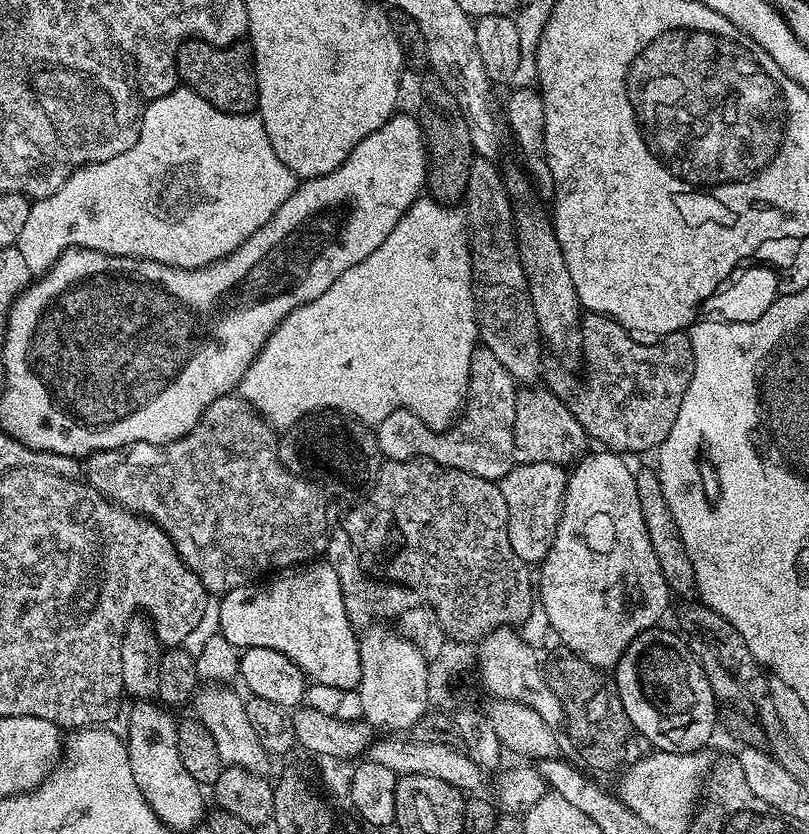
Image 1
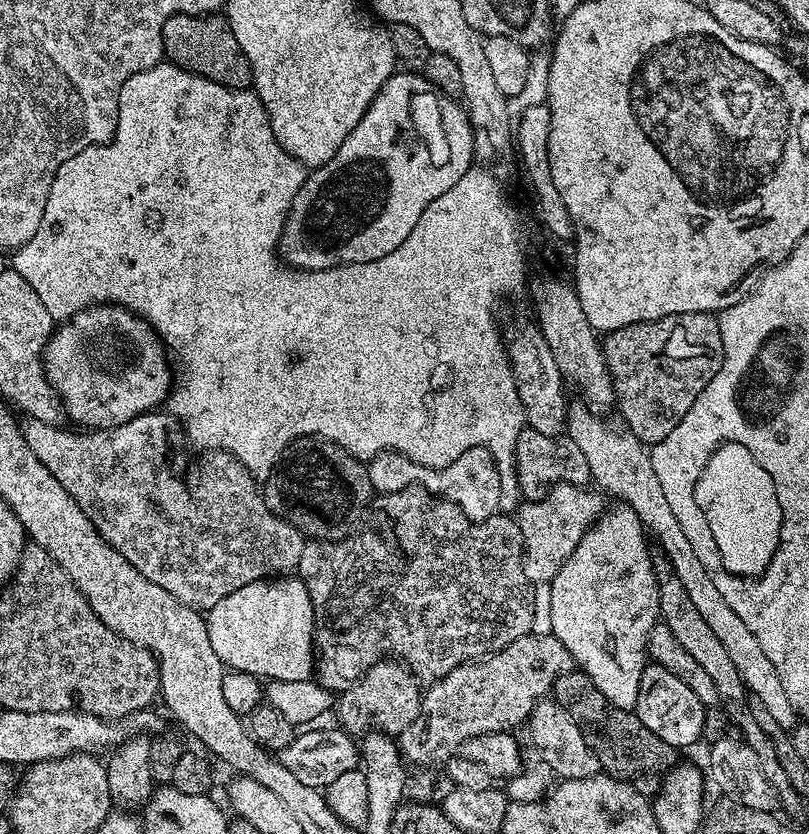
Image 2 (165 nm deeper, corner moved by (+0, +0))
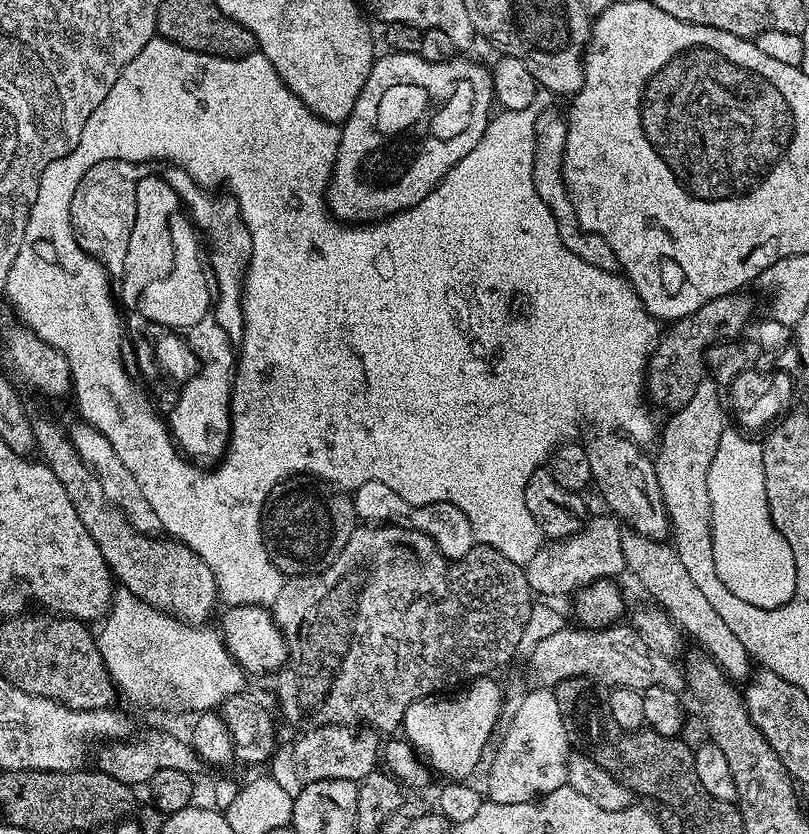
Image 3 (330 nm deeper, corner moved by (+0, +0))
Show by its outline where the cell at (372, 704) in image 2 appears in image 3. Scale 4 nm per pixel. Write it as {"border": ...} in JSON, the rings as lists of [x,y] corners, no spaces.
{"border":[[[327,724],[321,728],[305,731],[300,741],[292,744],[294,762],[304,782],[346,778],[357,782],[377,771],[382,756],[382,740],[375,731],[353,730],[346,724]]]}

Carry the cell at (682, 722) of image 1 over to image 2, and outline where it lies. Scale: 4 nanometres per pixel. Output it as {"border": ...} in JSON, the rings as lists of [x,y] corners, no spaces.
{"border":[[[649,663],[642,674],[642,682],[638,686],[638,702],[634,709],[636,716],[650,730],[650,734],[658,734],[662,742],[670,747],[683,750],[704,735],[704,709],[702,702],[698,702],[698,694],[678,678],[678,674],[670,674],[666,666]]]}

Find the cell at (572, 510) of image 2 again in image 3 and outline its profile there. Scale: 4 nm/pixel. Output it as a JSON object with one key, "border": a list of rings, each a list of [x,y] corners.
{"border":[[[603,514],[604,516],[593,515],[591,519],[585,523],[580,531],[575,532],[572,536],[567,536],[564,540],[554,540],[545,543],[545,548],[540,548],[531,553],[528,557],[526,571],[528,574],[528,585],[532,587],[533,593],[540,598],[556,598],[552,596],[568,596],[580,591],[587,584],[594,583],[595,580],[610,580],[619,577],[619,572],[625,571],[624,555],[622,554],[622,542],[620,541],[620,533],[622,524],[617,517],[611,514]]]}

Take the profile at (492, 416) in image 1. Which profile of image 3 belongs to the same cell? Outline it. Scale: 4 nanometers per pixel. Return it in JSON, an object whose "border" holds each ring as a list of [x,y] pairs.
{"border":[[[373,480],[362,482],[362,486],[355,488],[350,497],[356,515],[361,521],[387,522],[399,524],[401,528],[416,528],[419,532],[431,536],[432,541],[440,547],[441,554],[450,560],[461,560],[476,544],[476,536],[472,532],[470,522],[456,504],[439,505],[440,516],[427,516],[427,511],[406,502],[406,498],[394,494],[394,490],[386,486],[386,482],[374,482]]]}

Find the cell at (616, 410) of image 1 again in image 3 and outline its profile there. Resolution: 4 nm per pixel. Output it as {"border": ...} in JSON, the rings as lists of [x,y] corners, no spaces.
{"border":[[[744,290],[731,292],[722,298],[706,302],[706,306],[694,310],[694,314],[671,321],[669,328],[672,329],[669,332],[667,329],[661,335],[648,360],[646,376],[649,381],[656,380],[656,384],[649,383],[646,392],[657,409],[665,408],[665,413],[671,414],[682,410],[682,406],[694,398],[694,390],[698,390],[702,379],[706,353],[721,342],[735,341],[739,337],[736,335],[747,326],[748,319],[752,316],[752,300],[748,294]]]}

